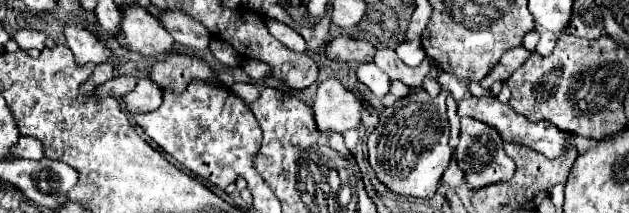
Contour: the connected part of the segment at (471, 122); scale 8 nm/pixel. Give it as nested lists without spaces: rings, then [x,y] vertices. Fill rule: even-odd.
[[[464,117],[460,129],[460,143],[456,147],[456,163],[464,173],[464,181],[470,189],[482,189],[494,183],[506,183],[514,177],[516,165],[514,161],[504,153],[502,137],[492,129],[490,125],[484,125],[482,121],[476,121],[472,117]]]

